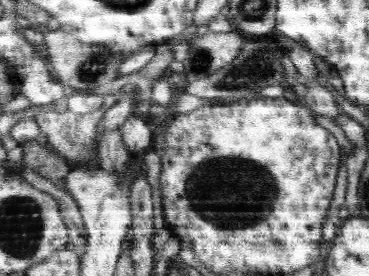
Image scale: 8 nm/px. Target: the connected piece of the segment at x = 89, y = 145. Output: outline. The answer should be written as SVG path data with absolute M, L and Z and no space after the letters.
M127 87L117 94L109 94L104 96L104 106L100 110L88 113L86 115L76 115L70 110L66 112L42 112L38 116L34 117L41 132L46 134L48 148L55 152L60 158L63 158L72 167L76 167L76 164L80 163L80 160L84 158L92 158L92 154L96 154L96 128L98 128L106 110L110 106L114 106L119 98L132 97L137 94L137 91L133 87Z

